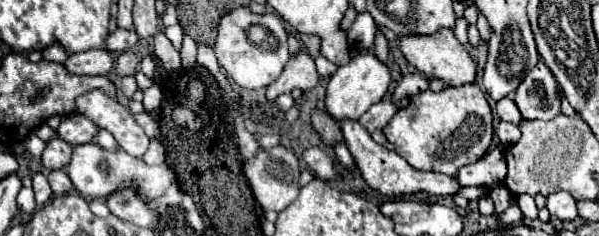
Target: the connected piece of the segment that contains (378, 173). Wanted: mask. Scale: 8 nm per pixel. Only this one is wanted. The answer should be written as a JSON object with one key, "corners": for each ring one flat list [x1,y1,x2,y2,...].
{"corners":[[343,119,343,123,339,123,345,143,357,163,357,167,361,169,363,179,367,181,369,187,373,187,375,191,383,193,383,195,413,195,417,191,425,191,429,195,457,195,461,191,461,185,455,177,443,175,443,173,427,173,427,171,417,171,413,167,407,165,407,161,397,155,395,151,389,151,381,145,377,145,371,135,359,125,359,121,353,119]]}

